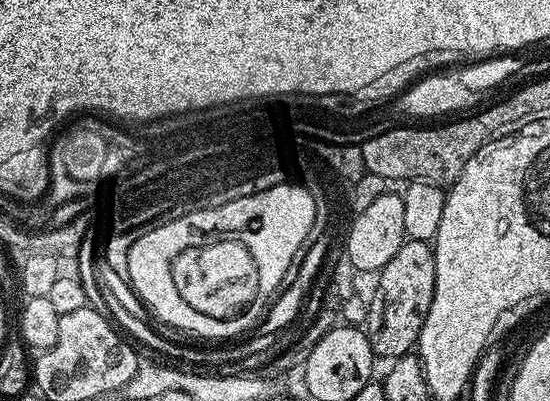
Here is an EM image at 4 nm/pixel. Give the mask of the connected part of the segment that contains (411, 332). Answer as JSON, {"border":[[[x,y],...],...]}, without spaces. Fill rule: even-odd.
{"border":[[[405,240],[402,247],[394,253],[393,259],[379,270],[376,277],[378,290],[369,302],[364,324],[373,356],[393,361],[409,354],[415,348],[426,315],[429,314],[430,303],[433,302],[436,275],[437,265],[433,246],[420,240]]]}

